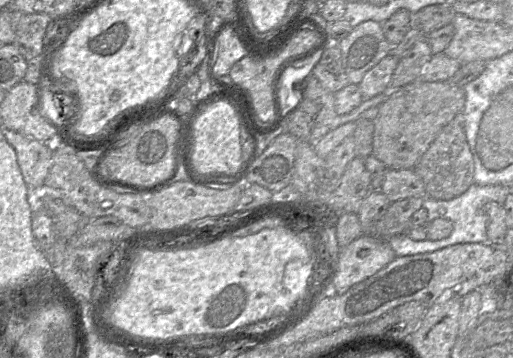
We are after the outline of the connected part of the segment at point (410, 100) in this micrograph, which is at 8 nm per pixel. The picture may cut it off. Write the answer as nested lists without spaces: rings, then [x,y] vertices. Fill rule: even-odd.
[[[417,79],[399,89],[389,90],[373,120],[372,154],[388,169],[414,168],[439,132],[462,112],[464,105],[464,88],[448,81]]]

